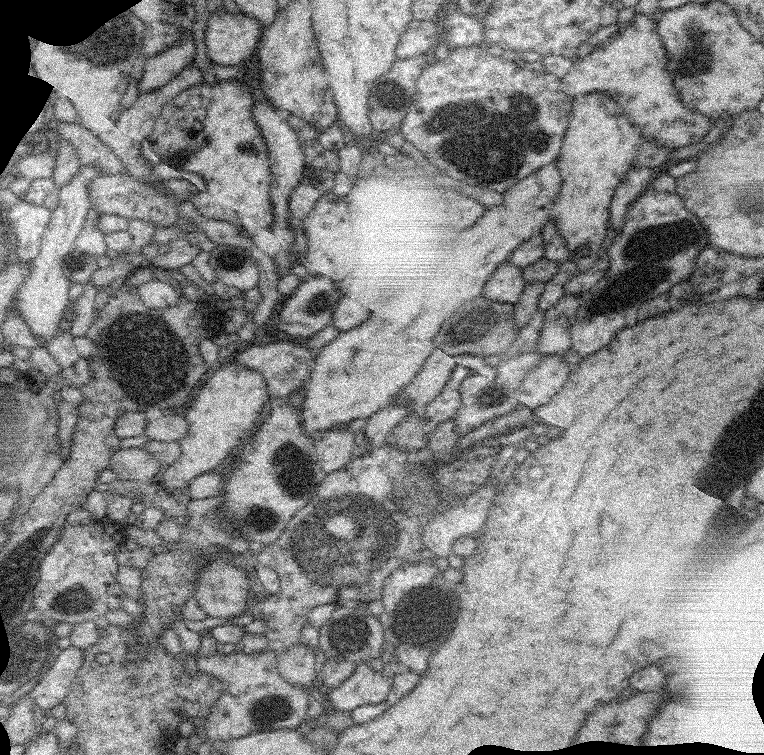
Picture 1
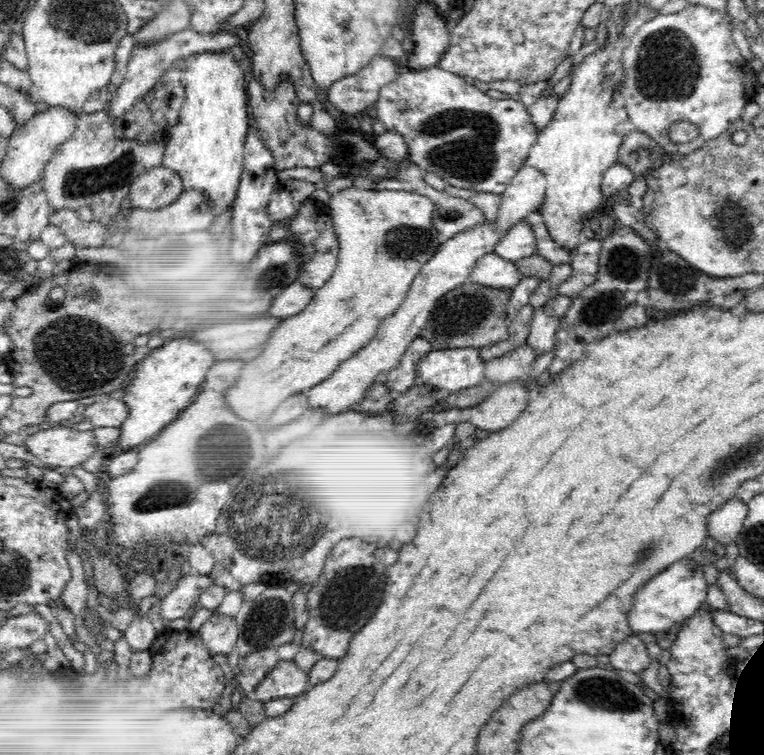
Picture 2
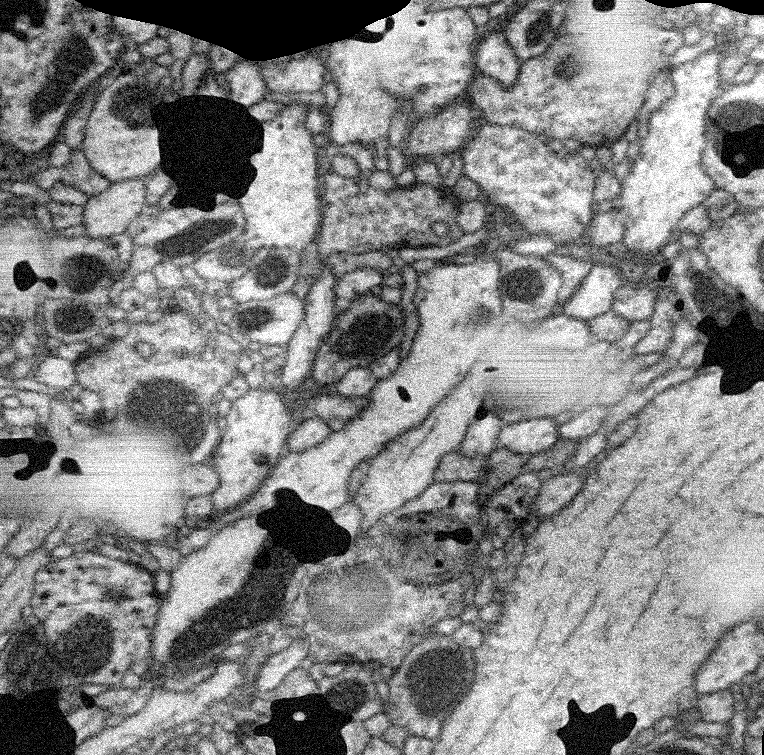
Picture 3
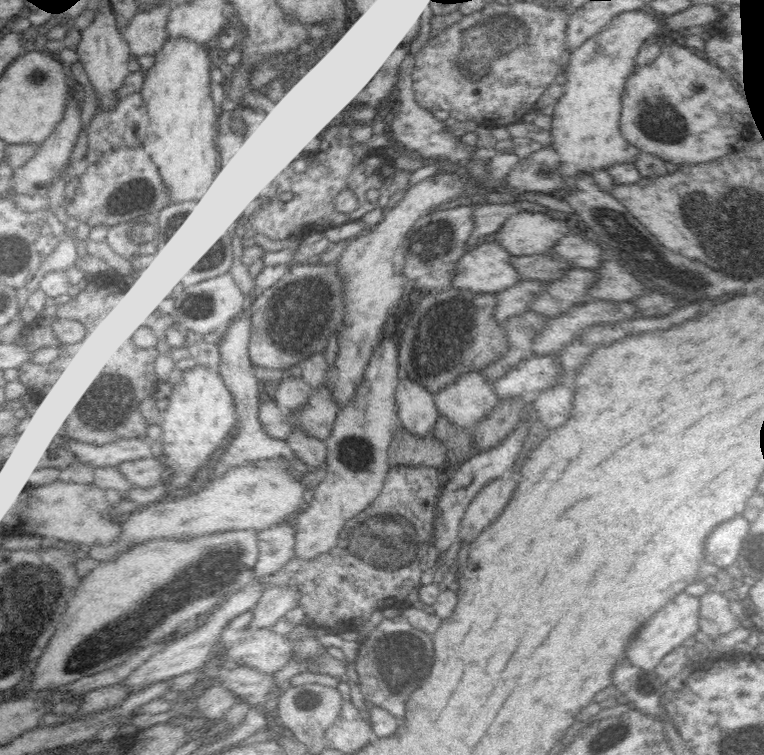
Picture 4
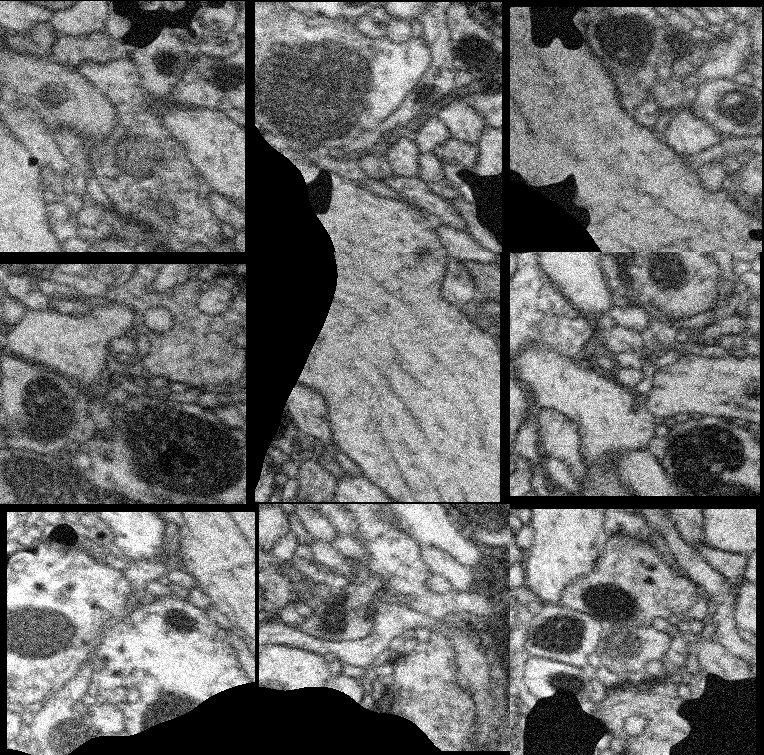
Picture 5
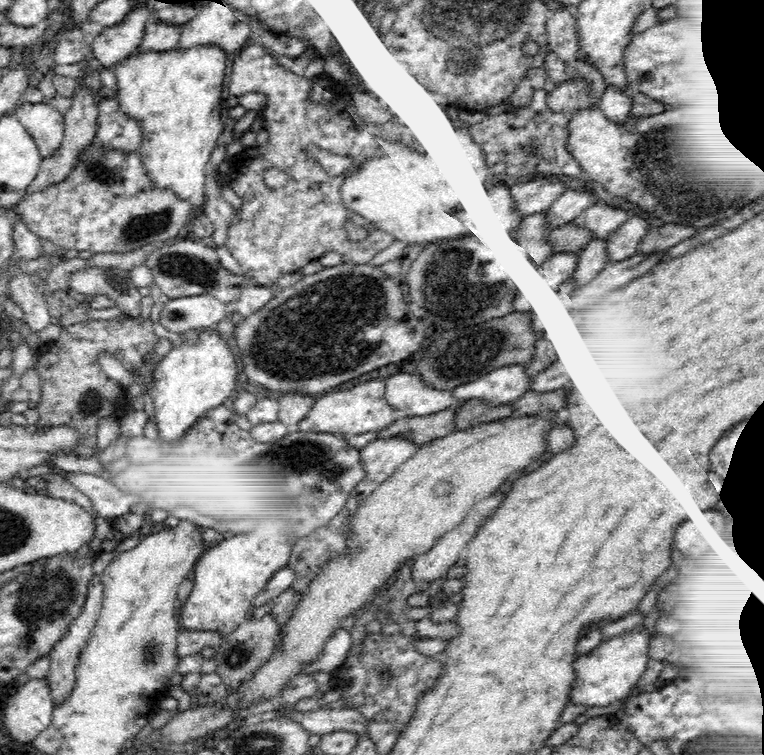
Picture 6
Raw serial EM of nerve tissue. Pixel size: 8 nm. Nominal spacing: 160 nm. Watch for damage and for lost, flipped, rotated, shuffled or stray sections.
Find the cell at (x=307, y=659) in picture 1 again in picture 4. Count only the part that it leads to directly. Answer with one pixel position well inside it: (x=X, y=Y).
(x=265, y=650)

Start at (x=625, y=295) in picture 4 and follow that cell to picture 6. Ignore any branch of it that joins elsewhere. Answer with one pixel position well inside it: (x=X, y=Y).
(x=625, y=241)

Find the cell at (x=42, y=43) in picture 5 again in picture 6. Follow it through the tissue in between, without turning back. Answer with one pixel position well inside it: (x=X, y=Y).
(x=474, y=413)

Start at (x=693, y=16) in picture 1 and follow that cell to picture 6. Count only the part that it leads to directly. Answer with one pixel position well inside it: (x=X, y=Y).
(x=675, y=62)

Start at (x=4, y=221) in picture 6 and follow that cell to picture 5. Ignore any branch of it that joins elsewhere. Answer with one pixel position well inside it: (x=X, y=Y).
(x=750, y=605)

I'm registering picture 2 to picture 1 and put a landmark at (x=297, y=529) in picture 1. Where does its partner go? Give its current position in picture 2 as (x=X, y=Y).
(x=232, y=502)

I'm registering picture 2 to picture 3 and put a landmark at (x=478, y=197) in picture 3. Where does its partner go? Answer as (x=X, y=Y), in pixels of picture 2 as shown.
(x=411, y=133)

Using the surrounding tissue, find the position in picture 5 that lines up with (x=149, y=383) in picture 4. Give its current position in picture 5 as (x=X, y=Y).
(x=630, y=255)

